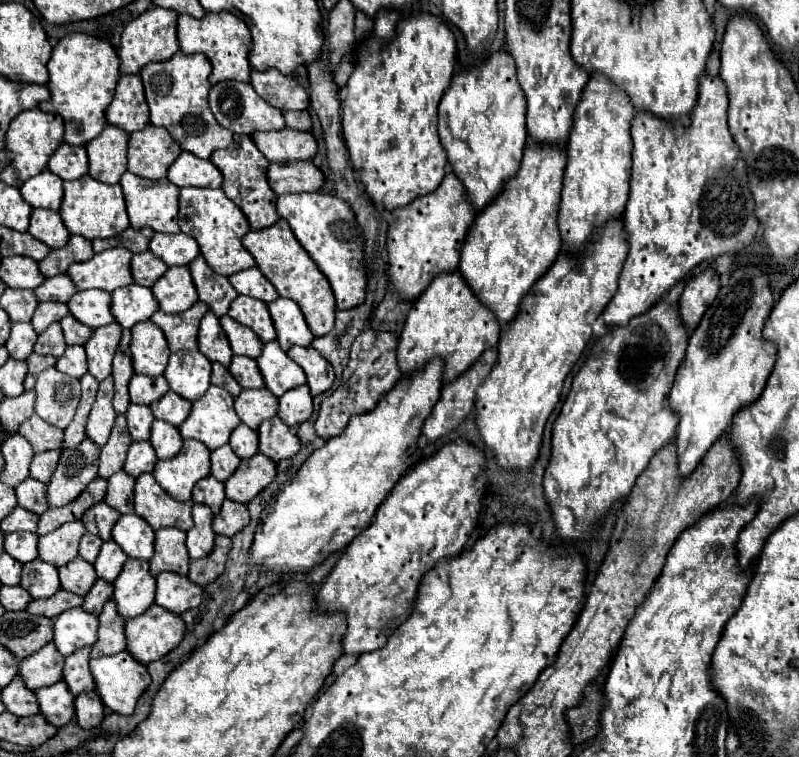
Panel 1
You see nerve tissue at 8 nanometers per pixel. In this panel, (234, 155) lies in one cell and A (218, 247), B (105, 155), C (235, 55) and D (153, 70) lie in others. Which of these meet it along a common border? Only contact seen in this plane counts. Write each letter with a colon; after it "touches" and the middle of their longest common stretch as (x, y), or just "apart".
A: touches (237, 207)
B: apart
C: apart
D: touches (223, 148)

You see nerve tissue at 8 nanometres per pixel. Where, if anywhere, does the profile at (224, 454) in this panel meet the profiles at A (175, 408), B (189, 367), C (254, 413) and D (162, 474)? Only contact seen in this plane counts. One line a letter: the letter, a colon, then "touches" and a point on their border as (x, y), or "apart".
A: apart
B: apart
C: apart
D: touches (210, 462)

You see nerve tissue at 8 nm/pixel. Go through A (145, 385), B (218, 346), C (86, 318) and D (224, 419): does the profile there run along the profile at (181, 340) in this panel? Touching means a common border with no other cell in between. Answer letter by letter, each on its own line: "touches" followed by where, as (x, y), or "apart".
A: apart
B: touches (198, 330)
C: apart
D: apart

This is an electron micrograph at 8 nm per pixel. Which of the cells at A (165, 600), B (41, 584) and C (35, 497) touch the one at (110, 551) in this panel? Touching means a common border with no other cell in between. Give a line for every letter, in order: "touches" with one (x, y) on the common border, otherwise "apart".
A: apart
B: apart
C: apart

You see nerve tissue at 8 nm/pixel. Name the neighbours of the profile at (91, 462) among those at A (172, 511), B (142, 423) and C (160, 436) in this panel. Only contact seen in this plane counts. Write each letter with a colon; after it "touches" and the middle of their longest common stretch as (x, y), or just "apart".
A: apart
B: apart
C: apart

